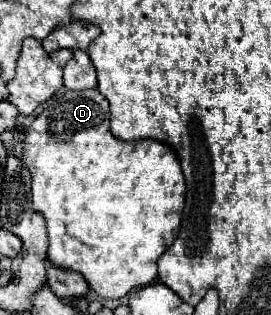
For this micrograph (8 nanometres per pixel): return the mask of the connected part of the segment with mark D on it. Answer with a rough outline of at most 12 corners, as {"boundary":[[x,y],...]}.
{"boundary":[[97,88],[23,140],[49,260],[103,298],[157,278],[185,176]]}

